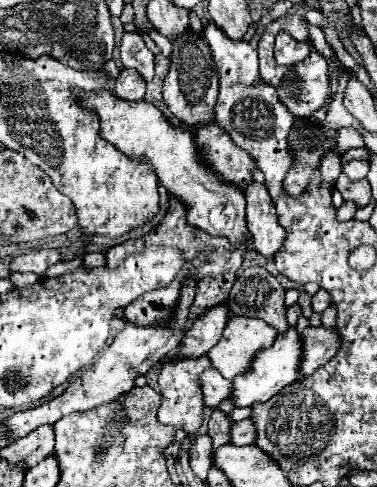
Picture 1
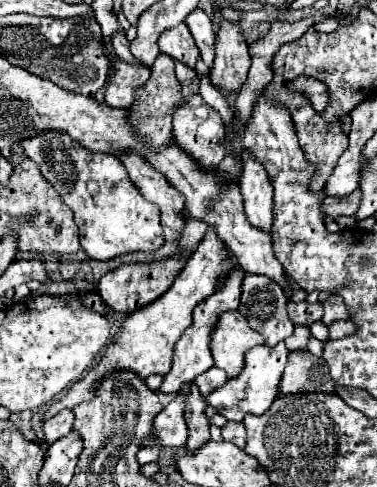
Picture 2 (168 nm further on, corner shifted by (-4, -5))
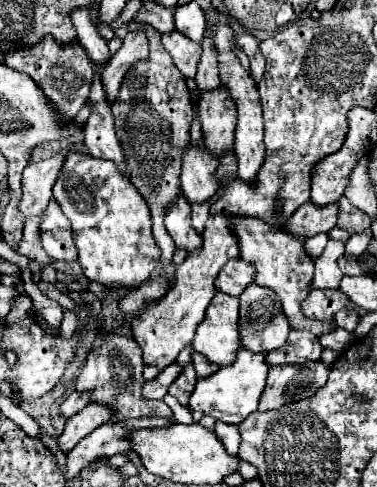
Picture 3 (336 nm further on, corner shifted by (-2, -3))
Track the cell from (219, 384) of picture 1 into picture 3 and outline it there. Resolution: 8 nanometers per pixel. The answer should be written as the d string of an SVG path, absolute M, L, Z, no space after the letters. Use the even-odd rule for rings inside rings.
M192 353L192 363L194 363L194 369L196 369L196 375L198 377L210 377L212 373L216 373L218 369L220 369L220 365L216 365L216 363L212 363L212 361L208 361L204 355L200 355L200 353Z

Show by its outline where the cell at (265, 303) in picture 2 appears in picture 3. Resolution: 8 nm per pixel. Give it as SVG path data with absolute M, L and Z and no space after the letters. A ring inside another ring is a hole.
M254 283L248 285L240 295L240 337L242 337L244 349L254 353L260 353L260 351L270 353L286 343L288 333L290 333L290 323L282 311L278 295L268 287L260 287Z

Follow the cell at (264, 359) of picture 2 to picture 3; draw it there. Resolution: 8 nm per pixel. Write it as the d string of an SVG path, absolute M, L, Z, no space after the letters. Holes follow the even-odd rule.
M240 349L240 353L236 355L236 361L230 367L220 367L214 375L206 379L198 379L196 389L190 397L190 409L202 411L204 415L210 415L218 421L238 425L252 411L258 409L258 401L264 391L268 371L270 371L270 365L266 363L266 353L252 353L248 349Z

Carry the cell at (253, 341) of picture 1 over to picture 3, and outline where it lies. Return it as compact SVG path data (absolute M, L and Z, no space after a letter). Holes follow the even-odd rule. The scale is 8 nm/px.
M216 293L206 309L204 321L198 325L192 349L206 355L220 367L232 365L240 351L238 331L238 299L224 293Z

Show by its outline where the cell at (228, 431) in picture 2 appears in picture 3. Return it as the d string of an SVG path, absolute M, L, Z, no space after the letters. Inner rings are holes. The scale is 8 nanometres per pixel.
M216 421L214 433L216 433L216 437L220 437L220 441L224 441L224 447L228 453L238 453L238 443L240 443L238 425L224 425L224 423Z

